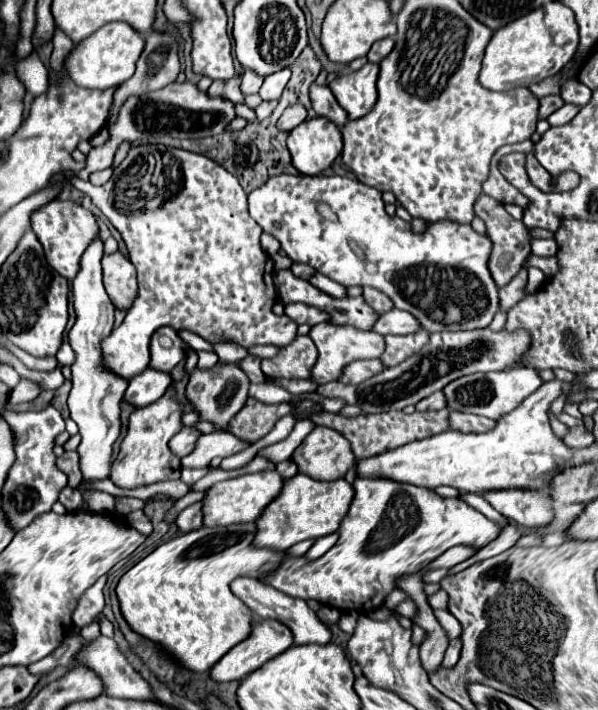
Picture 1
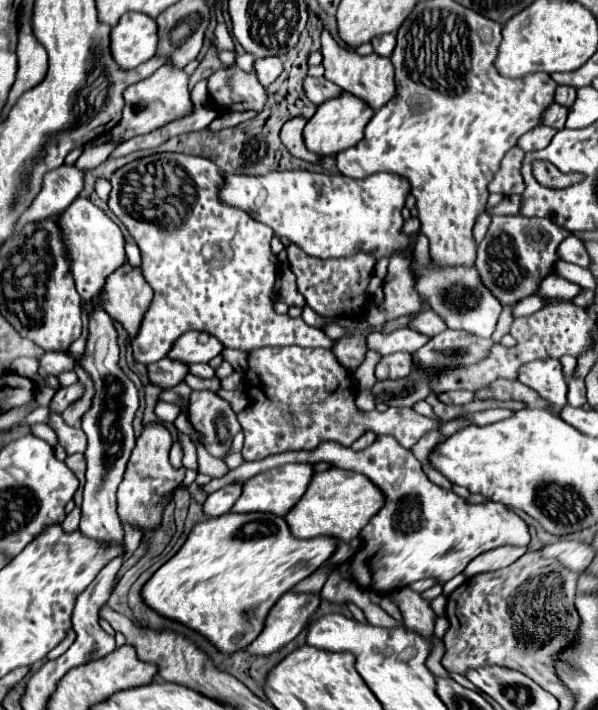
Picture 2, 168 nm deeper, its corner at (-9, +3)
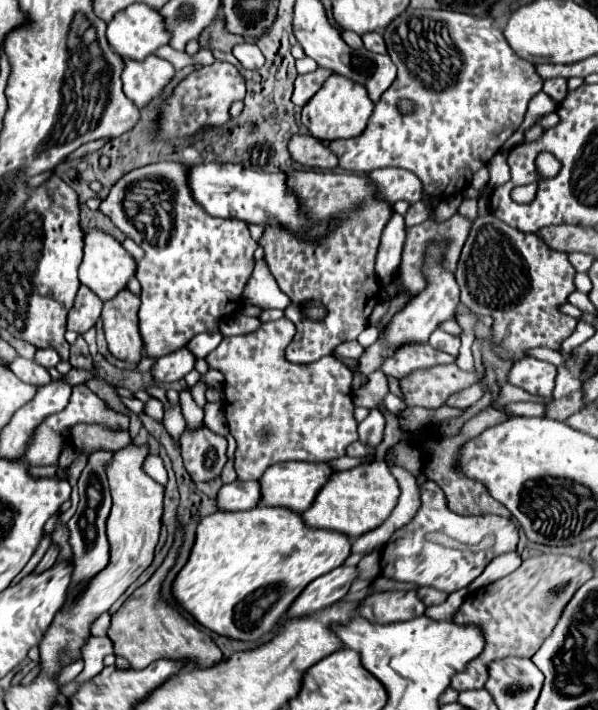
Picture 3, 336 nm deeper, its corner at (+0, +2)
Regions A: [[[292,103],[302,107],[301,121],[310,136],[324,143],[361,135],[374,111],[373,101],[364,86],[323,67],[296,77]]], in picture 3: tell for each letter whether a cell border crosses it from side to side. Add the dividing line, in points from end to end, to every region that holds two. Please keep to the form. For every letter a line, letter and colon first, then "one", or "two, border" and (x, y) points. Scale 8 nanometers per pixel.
A: two, border (331, 72), (317, 90), (302, 107)

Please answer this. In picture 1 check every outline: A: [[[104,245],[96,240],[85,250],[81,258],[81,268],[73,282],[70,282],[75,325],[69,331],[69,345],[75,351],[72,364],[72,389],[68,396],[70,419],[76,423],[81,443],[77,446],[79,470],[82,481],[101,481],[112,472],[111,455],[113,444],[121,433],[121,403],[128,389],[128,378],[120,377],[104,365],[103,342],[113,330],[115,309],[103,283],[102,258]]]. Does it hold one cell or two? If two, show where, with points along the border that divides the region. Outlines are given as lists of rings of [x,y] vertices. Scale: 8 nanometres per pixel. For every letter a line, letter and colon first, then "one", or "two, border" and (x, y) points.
A: one

